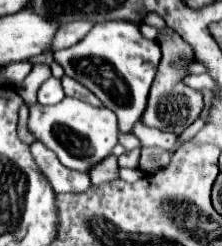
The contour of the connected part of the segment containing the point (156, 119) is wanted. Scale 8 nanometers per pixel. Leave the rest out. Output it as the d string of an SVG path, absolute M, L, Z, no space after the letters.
M165 28L163 30L163 36L159 38L159 46L163 50L163 62L159 62L159 70L157 70L157 76L155 76L155 84L151 86L151 92L149 92L149 100L147 100L147 108L141 116L141 122L145 126L151 126L151 128L159 128L163 132L173 132L173 134L183 134L183 130L187 126L191 126L201 110L203 110L203 96L193 90L193 88L187 88L181 84L181 70L179 66L189 60L193 62L191 58L191 48L185 46L185 42L179 38L179 34L175 34L171 28Z

